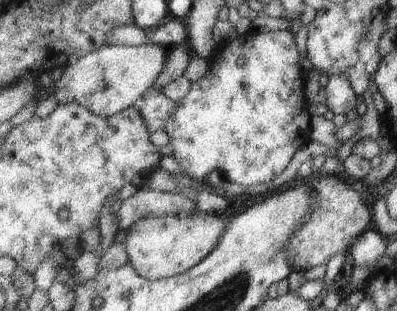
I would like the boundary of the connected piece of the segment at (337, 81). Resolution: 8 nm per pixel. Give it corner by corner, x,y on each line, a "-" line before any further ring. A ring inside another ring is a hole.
345,74
329,76
325,93
327,95
326,108
334,114
345,115
350,109
357,107
359,103
359,97

